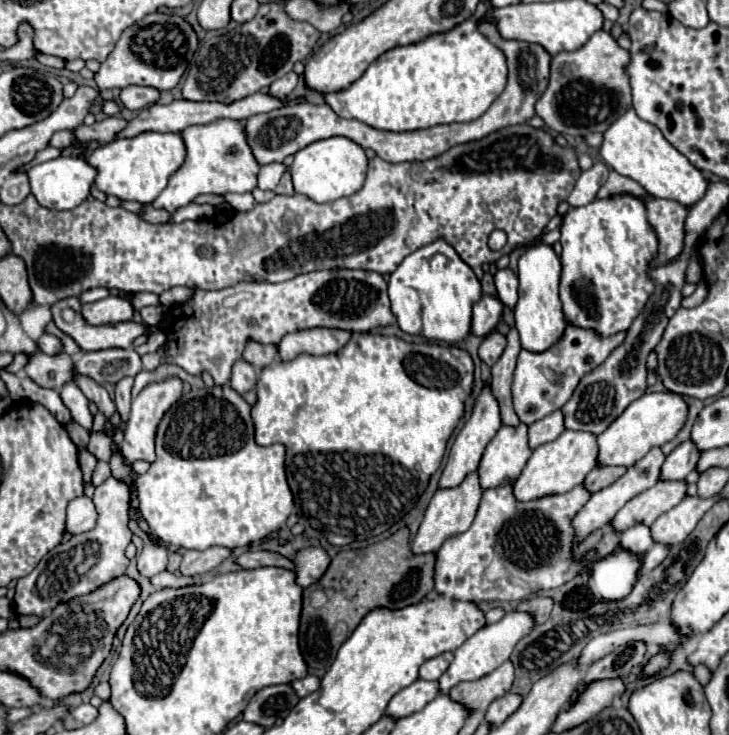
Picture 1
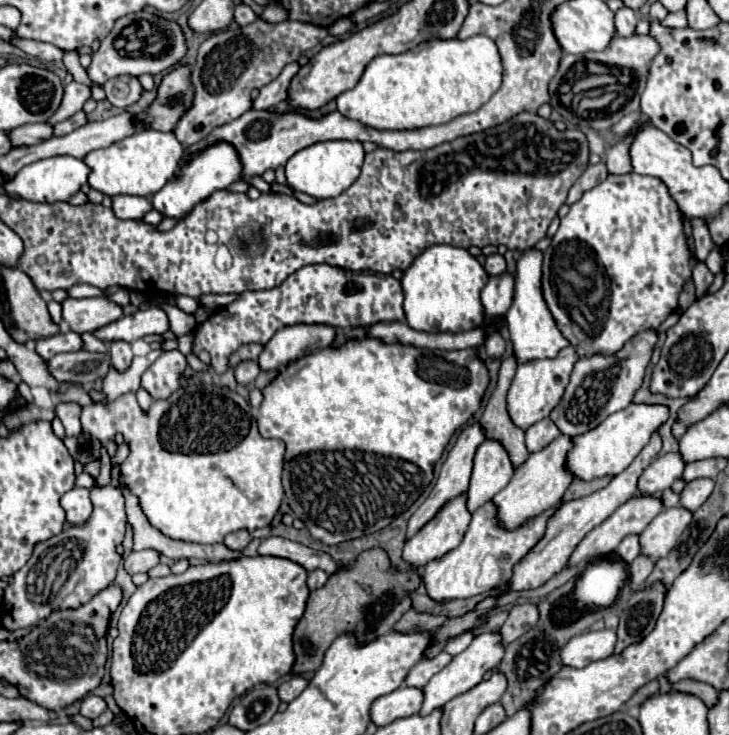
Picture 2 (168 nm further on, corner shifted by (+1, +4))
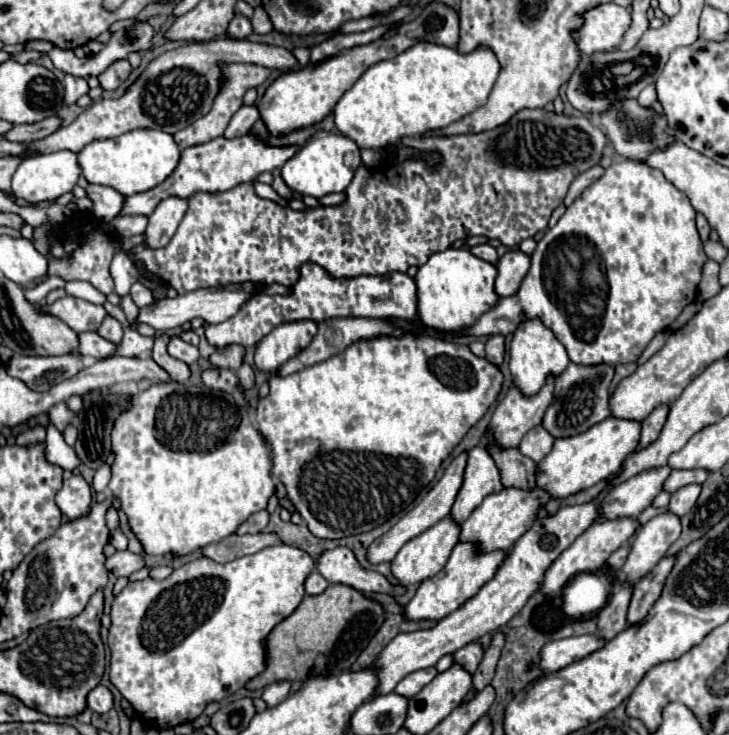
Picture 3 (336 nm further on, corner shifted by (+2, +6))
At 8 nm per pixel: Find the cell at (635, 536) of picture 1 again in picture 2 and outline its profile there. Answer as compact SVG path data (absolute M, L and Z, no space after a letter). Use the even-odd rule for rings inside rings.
M626 536L620 546L618 546L618 558L624 560L626 564L630 564L636 556L640 556L640 542L638 542L638 536Z

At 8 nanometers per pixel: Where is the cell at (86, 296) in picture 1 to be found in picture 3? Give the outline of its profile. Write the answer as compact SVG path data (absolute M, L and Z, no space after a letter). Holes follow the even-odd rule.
M81 280L67 282L65 292L73 298L81 298L81 300L87 300L87 302L93 302L93 304L105 304L107 302L105 294L97 292L97 288L93 288L89 282L81 282Z

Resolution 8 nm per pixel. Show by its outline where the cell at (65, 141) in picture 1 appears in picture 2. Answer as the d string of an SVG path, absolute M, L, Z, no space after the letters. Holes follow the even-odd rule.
M26 124L26 126L18 126L14 130L8 132L8 138L12 142L12 146L32 146L38 142L44 142L48 138L52 138L52 126L50 124Z

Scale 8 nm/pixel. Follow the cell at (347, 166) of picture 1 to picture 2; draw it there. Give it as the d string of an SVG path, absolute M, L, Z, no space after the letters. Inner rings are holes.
M350 140L318 142L318 144L312 144L312 146L296 152L286 162L288 186L298 192L316 196L320 200L334 198L334 196L342 194L348 186L354 184L354 180L360 176L362 162L364 162L364 148L360 142L350 142Z

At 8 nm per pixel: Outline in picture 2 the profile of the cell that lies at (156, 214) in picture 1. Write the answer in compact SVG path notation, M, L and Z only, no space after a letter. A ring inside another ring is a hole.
M112 196L112 212L122 220L142 220L142 216L152 210L148 198L138 196Z

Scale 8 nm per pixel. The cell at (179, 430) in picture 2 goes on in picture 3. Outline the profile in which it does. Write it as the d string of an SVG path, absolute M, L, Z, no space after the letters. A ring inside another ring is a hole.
M181 382L153 384L149 390L133 394L133 400L129 400L129 412L121 412L121 416L117 416L117 424L113 424L113 432L111 432L111 442L113 442L115 462L111 464L113 476L109 482L109 490L121 502L123 512L129 516L129 526L137 534L137 538L143 544L147 554L183 556L183 554L195 552L207 544L223 540L225 536L233 534L239 528L239 524L243 524L251 514L265 510L269 498L275 494L275 484L271 478L271 468L273 468L271 448L269 448L267 440L261 436L261 432L253 426L245 404L227 392L215 392L205 386L191 386L191 384L181 384Z

